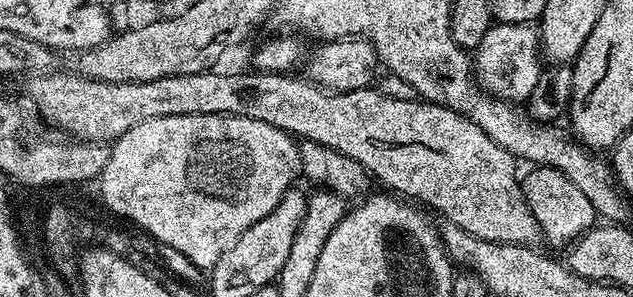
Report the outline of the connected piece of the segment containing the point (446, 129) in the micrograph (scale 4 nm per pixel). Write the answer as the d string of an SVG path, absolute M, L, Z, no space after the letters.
M217 69L205 70L204 72L196 72L195 74L173 74L172 76L164 76L160 80L152 80L151 82L101 82L100 80L92 80L84 78L77 72L71 74L58 74L59 72L47 72L29 79L30 92L28 98L35 106L38 106L39 112L47 123L52 124L55 131L61 132L63 135L69 136L71 139L81 139L83 142L98 142L110 144L113 143L121 134L128 132L128 128L136 128L136 124L144 124L144 120L152 120L160 116L208 116L209 114L231 114L232 116L240 116L241 118L251 118L252 120L264 120L268 124L272 124L276 128L280 128L285 134L293 136L298 140L315 142L316 144L324 144L328 148L332 148L336 152L340 152L344 156L348 156L352 160L356 160L368 173L371 179L383 182L387 191L393 192L407 200L413 200L415 203L421 204L423 207L429 208L431 211L439 210L445 221L456 224L460 228L464 228L464 232L468 232L472 236L476 236L480 240L488 240L489 242L503 242L504 244L516 244L517 246L534 246L539 239L542 238L542 229L536 224L536 216L532 216L532 208L526 203L526 197L522 191L520 181L520 170L516 165L514 155L509 154L504 148L500 148L500 144L496 144L496 140L492 140L486 133L478 127L472 120L468 120L462 114L452 112L452 108L447 106L437 106L434 102L425 100L396 100L392 96L382 93L378 88L367 88L358 91L340 91L334 93L332 90L325 89L314 82L307 80L305 77L293 78L295 75L290 72L249 72L250 74L218 74Z

